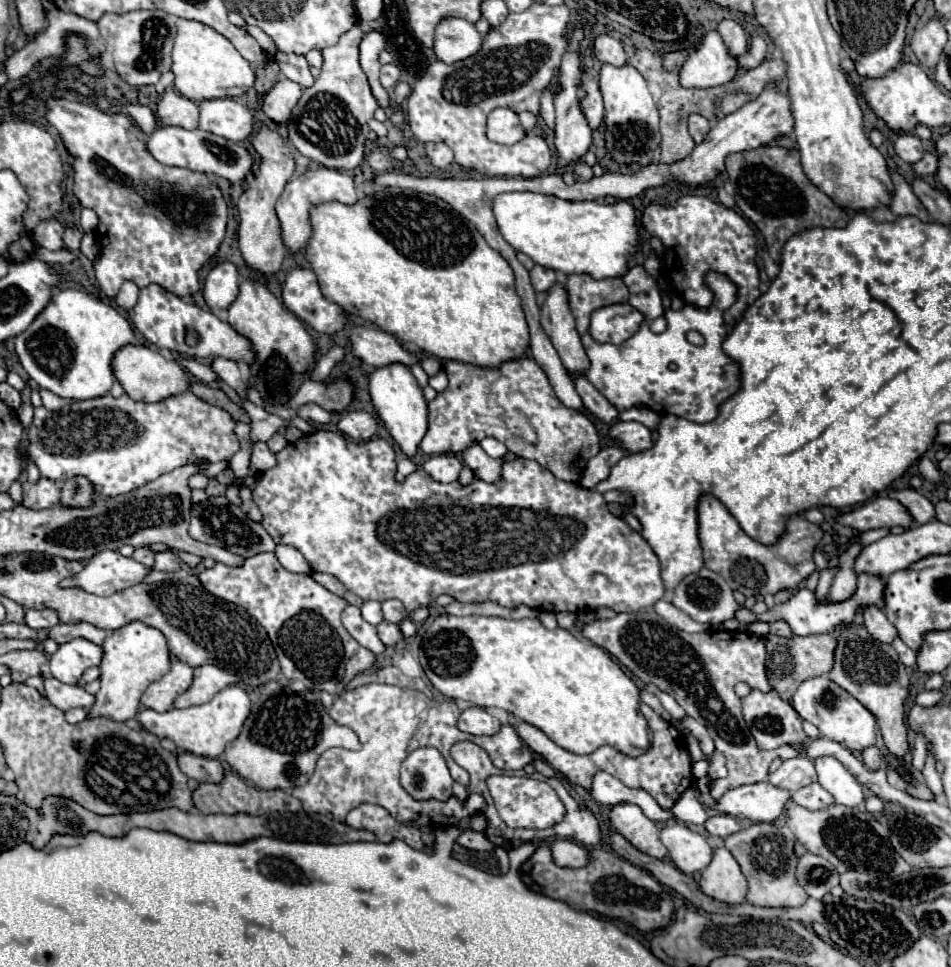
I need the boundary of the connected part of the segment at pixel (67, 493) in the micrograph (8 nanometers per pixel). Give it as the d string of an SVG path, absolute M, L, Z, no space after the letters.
M74 476L68 478L62 486L62 504L64 506L90 506L94 500L92 484L84 476Z

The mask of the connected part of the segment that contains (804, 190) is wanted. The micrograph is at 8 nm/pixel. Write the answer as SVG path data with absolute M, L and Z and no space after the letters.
M760 146L758 150L748 150L742 152L742 156L734 156L734 164L726 164L728 170L728 182L734 188L734 198L736 198L736 206L738 210L752 222L756 224L756 228L762 232L768 252L770 256L780 262L780 250L784 248L784 242L792 236L798 234L802 230L808 228L844 228L850 220L850 214L836 206L824 192L820 192L804 174L802 166L800 166L800 154L796 150L788 150L788 148L778 148L778 146Z

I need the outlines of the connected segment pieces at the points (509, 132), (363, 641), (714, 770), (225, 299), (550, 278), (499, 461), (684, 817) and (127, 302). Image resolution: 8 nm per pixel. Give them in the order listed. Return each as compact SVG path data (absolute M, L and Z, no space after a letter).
M496 108L488 116L486 136L496 144L516 144L520 142L526 132L518 122L518 114L510 108Z
M346 606L346 610L342 612L342 624L344 628L350 632L350 636L364 648L368 648L374 654L380 654L384 650L384 644L380 642L380 638L376 636L376 628L372 624L368 624L362 614L360 608L356 606Z
M720 752L712 754L712 766L708 770L708 776L712 780L718 780L718 778L726 776L726 758L724 758L724 754L720 754Z
M222 262L216 268L210 270L206 282L204 282L204 300L206 304L216 310L226 310L238 296L238 284L240 276L232 262Z
M534 266L530 270L530 278L532 278L532 286L536 292L544 292L556 284L556 272L548 270L546 266Z
M474 444L470 448L466 448L464 452L464 464L484 482L498 482L500 480L500 470L504 464L504 458L488 458L488 454L484 454L484 450Z
M686 790L678 798L678 802L672 806L672 812L684 824L704 824L710 818L710 814L704 810L704 806L698 802L692 790Z
M124 282L122 288L120 288L120 292L116 294L118 306L130 310L136 304L136 300L138 300L138 286L134 282Z

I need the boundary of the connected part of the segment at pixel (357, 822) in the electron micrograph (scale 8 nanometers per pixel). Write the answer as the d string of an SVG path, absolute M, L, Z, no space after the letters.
M364 802L356 808L352 808L348 812L346 824L350 824L352 828L366 828L366 830L374 832L378 842L390 842L390 840L398 838L398 840L406 840L408 846L418 848L418 850L422 850L422 846L424 846L420 840L418 828L398 824L388 814L388 810L384 810L382 806L376 806L376 804Z

